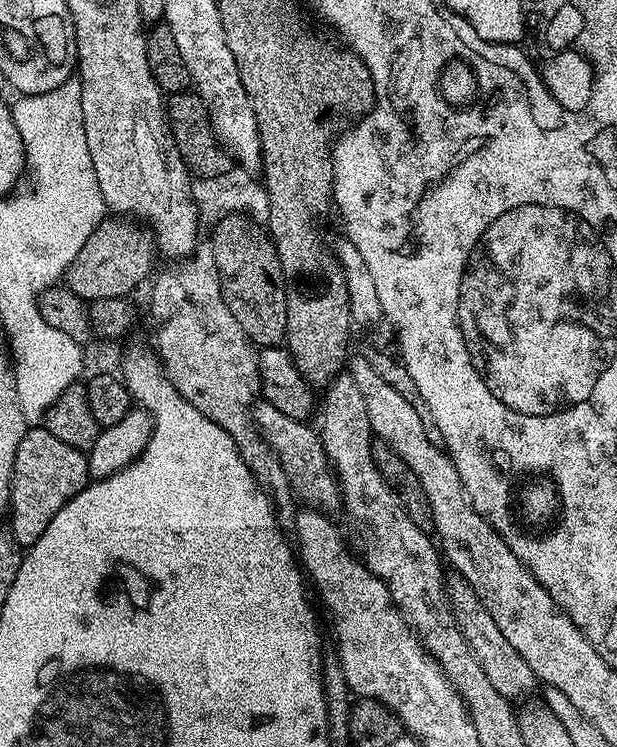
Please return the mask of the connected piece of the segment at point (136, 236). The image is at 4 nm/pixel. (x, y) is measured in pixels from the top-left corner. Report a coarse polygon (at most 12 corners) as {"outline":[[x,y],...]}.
{"outline":[[105,218],[63,283],[86,302],[128,298],[153,275],[153,237]]}

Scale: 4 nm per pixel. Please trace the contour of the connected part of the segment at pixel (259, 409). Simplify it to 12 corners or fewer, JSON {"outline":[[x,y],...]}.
{"outline":[[267,402],[254,419],[293,493],[342,508],[319,431]]}

